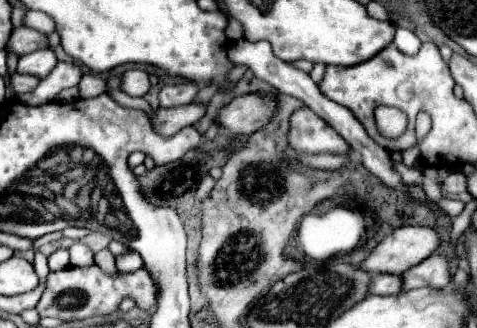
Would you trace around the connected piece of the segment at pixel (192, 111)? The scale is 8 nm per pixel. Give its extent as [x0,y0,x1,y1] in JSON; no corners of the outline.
[152,102,204,138]

